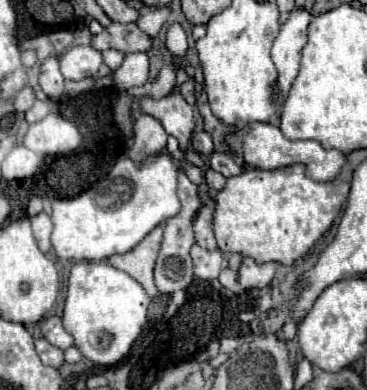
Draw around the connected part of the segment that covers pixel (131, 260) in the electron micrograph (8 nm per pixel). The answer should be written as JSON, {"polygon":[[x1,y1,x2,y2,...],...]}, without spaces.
{"polygon":[[160,223,158,227,154,227,132,251,122,253,122,255,112,255,108,261,126,271,128,275,132,275,134,279,138,279,138,283,142,283,142,287,146,289,148,295,156,295,158,289,154,285,154,263,160,251,160,243,162,243,162,231,164,231,164,223]]}

